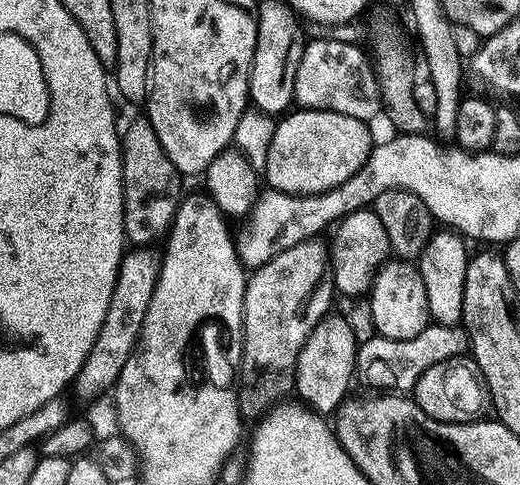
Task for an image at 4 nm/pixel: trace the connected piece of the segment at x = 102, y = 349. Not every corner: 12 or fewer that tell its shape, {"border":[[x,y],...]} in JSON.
{"border":[[151,248],[124,253],[73,391],[110,391],[139,345],[159,279]]}

